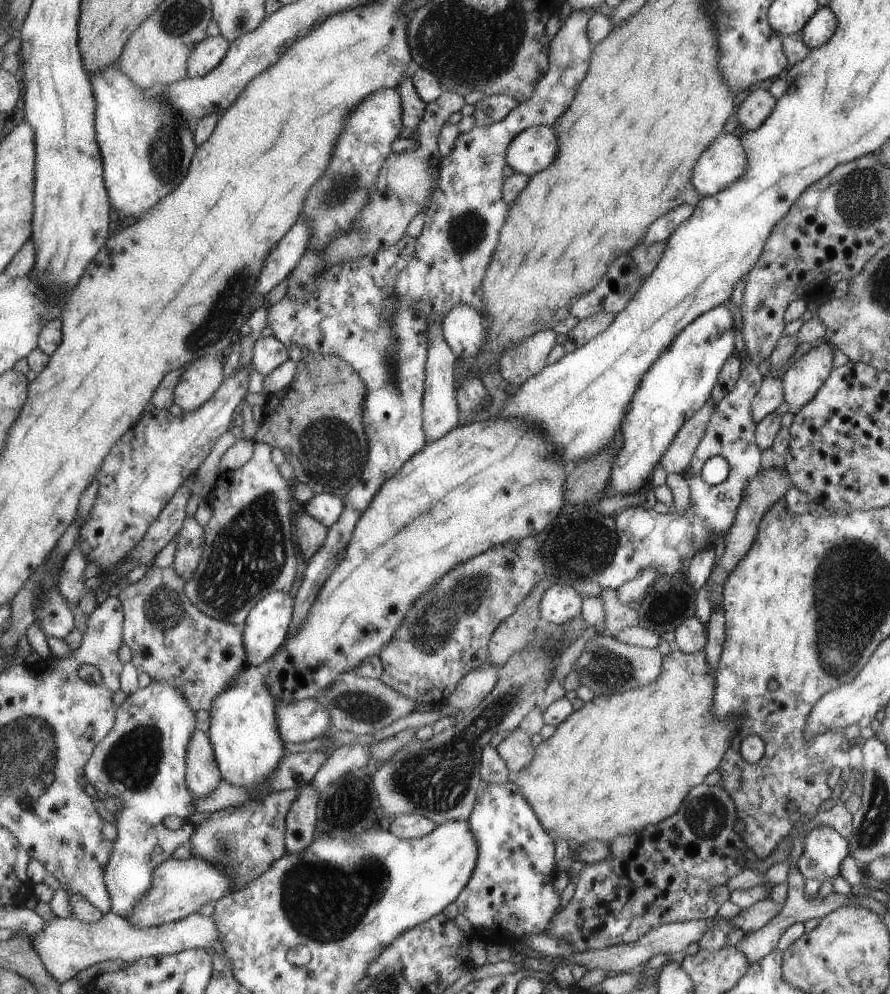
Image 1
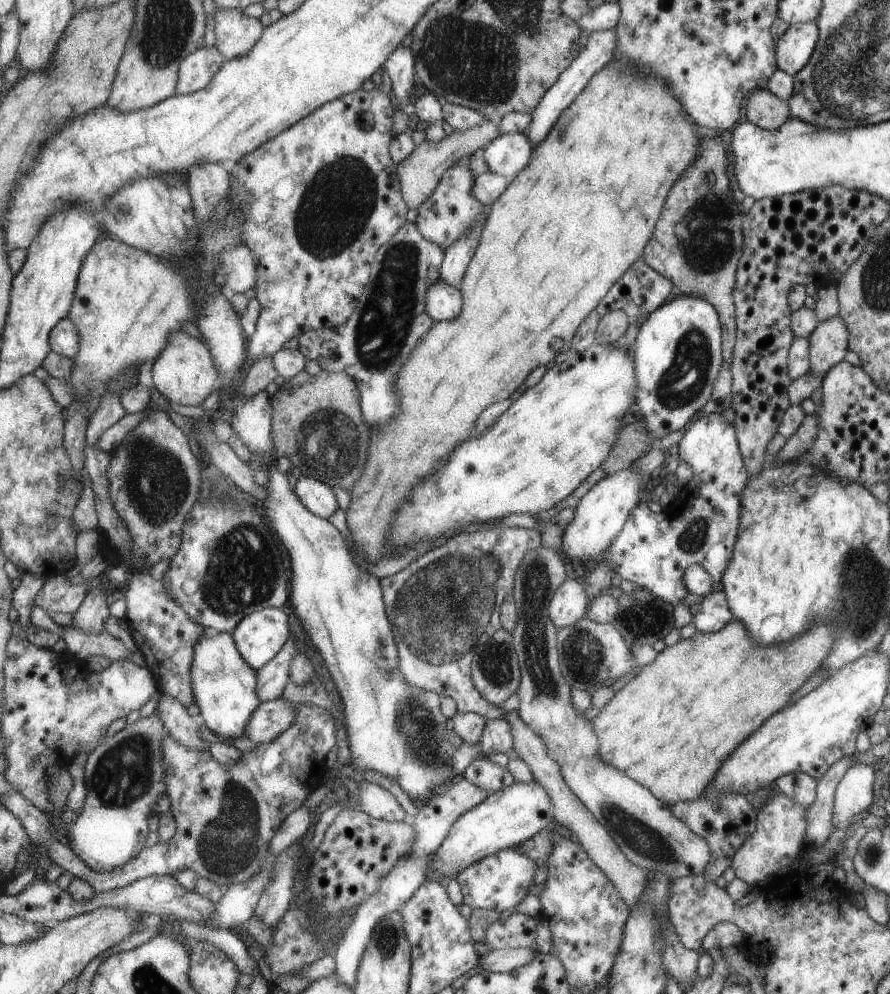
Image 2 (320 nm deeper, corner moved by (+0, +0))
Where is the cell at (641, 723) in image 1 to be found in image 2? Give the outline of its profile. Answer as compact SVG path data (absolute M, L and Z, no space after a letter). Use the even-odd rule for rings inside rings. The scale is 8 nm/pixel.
M733 618L723 628L720 628L714 633L704 633L697 631L692 636L685 639L680 639L671 646L665 646L653 662L643 665L639 668L638 673L634 678L630 679L623 687L614 692L613 697L600 708L599 712L590 720L592 729L595 731L598 740L598 756L603 762L610 764L625 773L630 779L637 781L641 786L649 789L662 803L671 805L681 801L692 801L699 798L700 794L705 791L712 778L715 776L720 764L728 758L741 742L747 739L749 734L752 734L765 719L768 719L771 714L775 714L787 700L789 696L801 688L801 684L811 677L811 674L817 672L819 664L823 663L832 650L832 644L836 642L836 630L833 628L833 622L817 622L809 628L807 634L797 636L797 640L789 639L788 642L771 643L769 646L761 644L757 648L753 648L754 640L749 636L748 629L739 620Z

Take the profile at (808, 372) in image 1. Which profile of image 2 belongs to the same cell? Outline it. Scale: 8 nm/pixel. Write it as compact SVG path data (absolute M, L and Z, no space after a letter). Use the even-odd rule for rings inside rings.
M835 315L817 323L807 337L810 368L822 378L824 374L843 360L848 349L848 329L841 317Z

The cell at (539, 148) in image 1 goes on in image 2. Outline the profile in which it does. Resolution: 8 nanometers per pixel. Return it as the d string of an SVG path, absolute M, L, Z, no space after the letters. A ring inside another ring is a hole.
M524 132L505 133L482 151L489 170L515 178L532 161L535 147Z

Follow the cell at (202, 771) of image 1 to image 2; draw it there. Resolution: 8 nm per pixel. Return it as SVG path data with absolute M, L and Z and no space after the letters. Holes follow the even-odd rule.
M163 692L160 694L155 712L164 722L168 734L173 735L174 739L189 748L210 750L211 743L199 736L200 718L191 716L187 707L180 700L173 698L170 694L165 695Z

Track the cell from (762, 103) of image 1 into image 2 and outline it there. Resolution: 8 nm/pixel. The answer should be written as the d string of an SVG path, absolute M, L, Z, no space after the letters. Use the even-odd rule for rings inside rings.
M769 89L750 93L745 104L745 118L760 129L775 130L790 116L787 101L777 98Z

